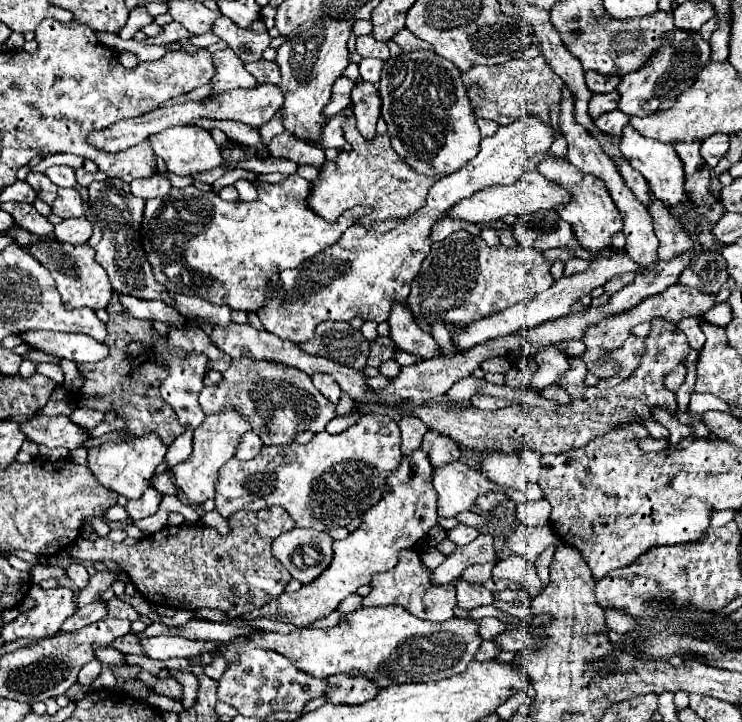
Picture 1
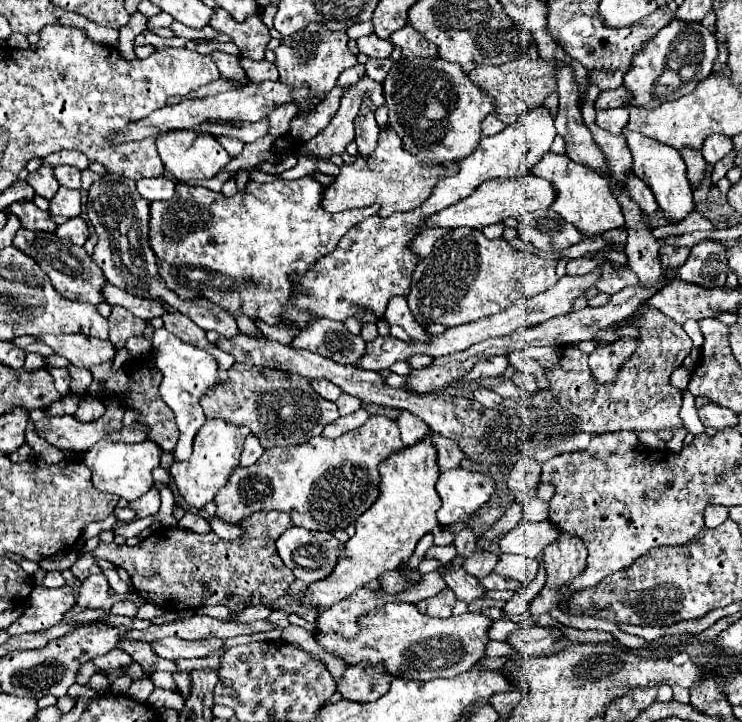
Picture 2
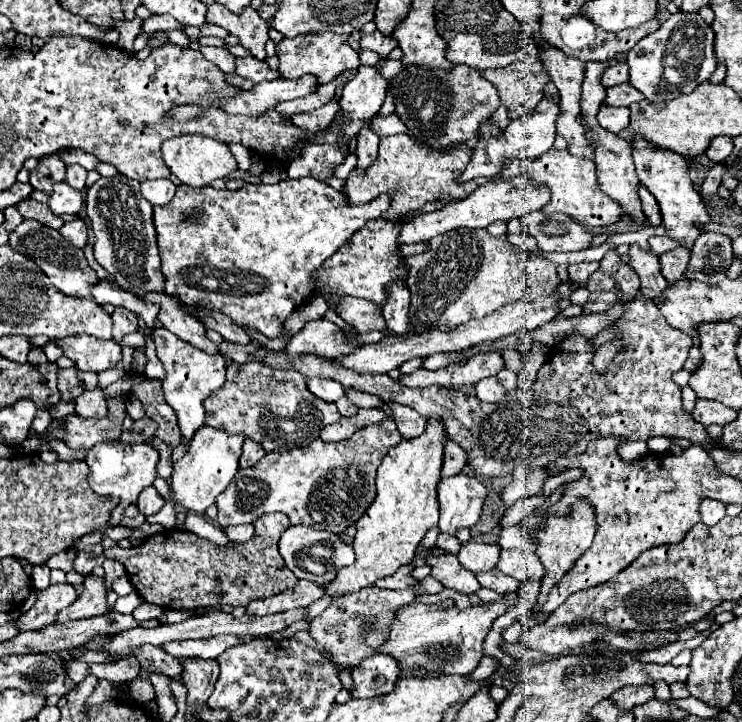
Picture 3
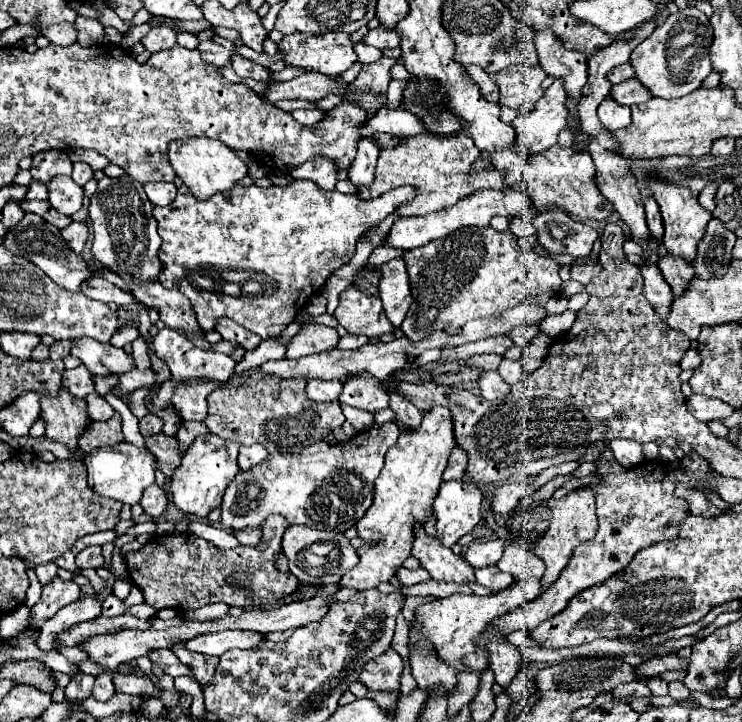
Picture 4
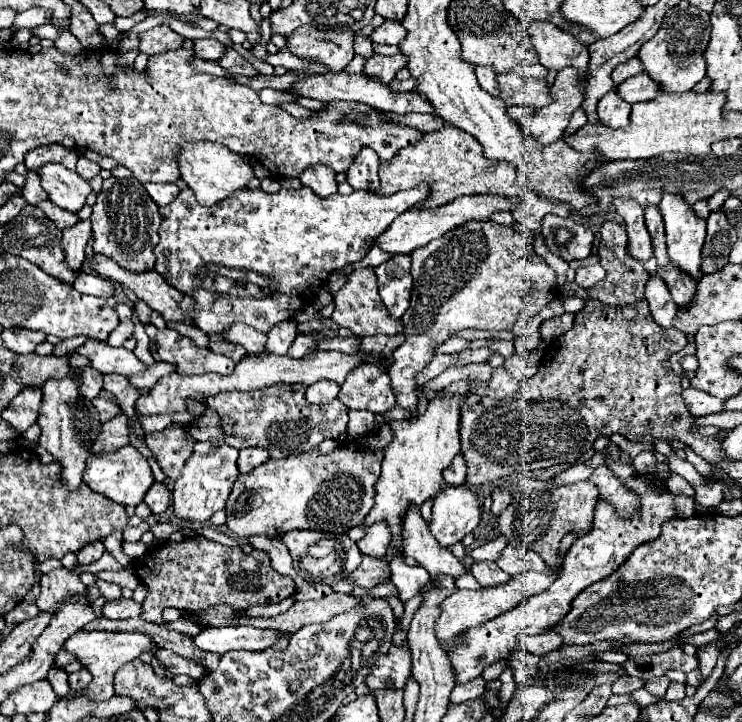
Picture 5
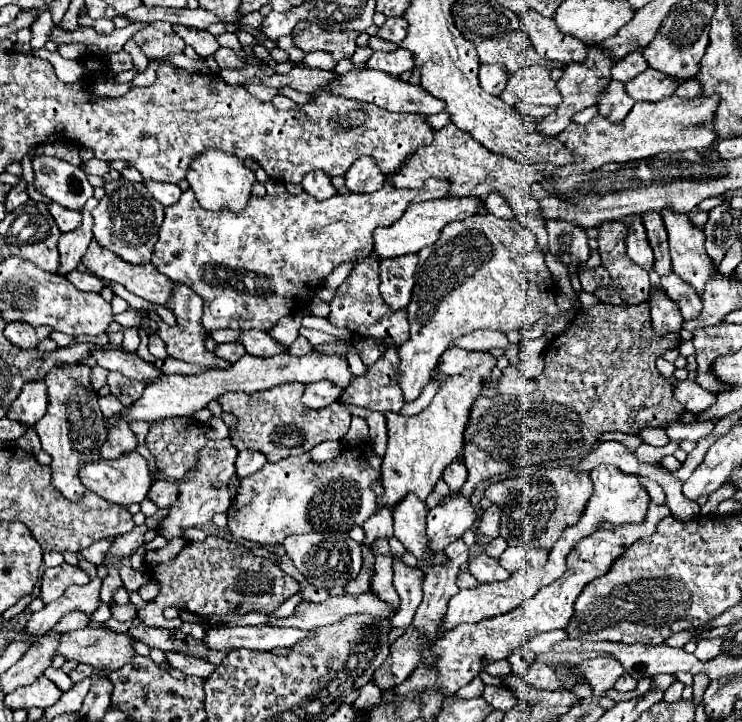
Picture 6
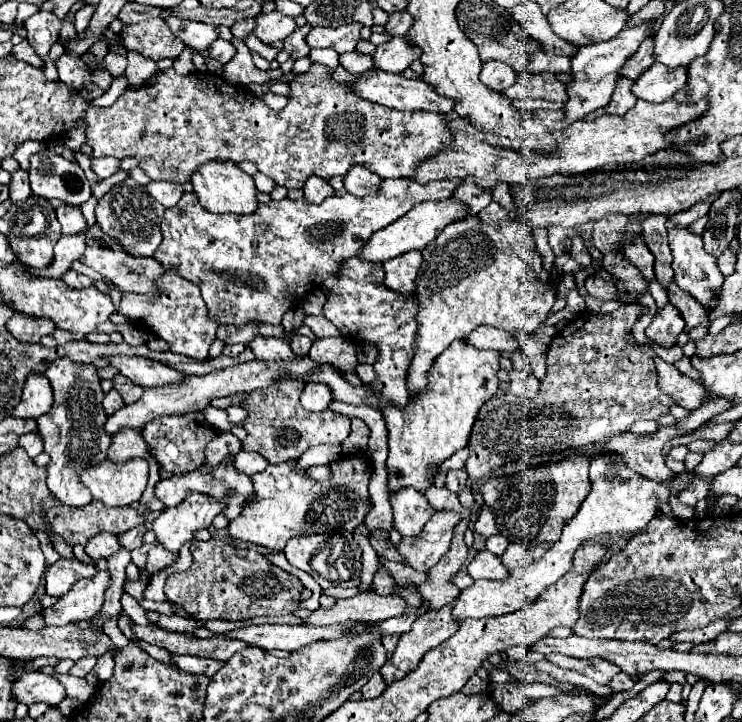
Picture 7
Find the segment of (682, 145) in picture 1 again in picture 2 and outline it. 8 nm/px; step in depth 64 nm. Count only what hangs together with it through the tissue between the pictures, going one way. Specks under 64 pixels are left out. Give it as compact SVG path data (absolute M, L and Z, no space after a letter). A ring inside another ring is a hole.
M684 148L680 150L680 156L684 158L686 166L688 166L688 180L692 184L692 188L698 188L702 184L702 178L704 178L704 172L706 172L706 162L700 154L700 150L692 150L692 148Z

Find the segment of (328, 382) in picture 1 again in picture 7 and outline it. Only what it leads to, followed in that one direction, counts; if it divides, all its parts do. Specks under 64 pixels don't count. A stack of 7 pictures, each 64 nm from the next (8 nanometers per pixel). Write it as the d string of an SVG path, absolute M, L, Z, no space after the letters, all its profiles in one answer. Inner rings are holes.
M306 382L300 402L310 412L322 412L332 402L332 390L330 390L330 386L326 386L322 382Z

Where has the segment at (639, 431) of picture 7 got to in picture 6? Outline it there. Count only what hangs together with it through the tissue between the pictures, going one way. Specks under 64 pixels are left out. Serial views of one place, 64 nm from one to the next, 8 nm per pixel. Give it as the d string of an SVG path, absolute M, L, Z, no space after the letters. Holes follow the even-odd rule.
M642 430L640 436L642 436L642 440L648 442L650 446L666 446L666 444L668 444L668 436L666 436L664 430L656 430L656 432L654 432L654 430L650 430L650 432L648 432L648 430Z

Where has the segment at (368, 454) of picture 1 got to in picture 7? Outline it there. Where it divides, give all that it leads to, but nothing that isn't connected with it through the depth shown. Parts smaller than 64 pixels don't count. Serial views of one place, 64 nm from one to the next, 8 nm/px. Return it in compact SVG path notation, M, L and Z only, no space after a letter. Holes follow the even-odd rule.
M348 454L332 462L328 480L308 478L306 470L296 468L298 460L290 460L278 466L268 464L260 474L252 476L254 494L242 508L240 516L230 520L228 532L232 538L264 546L272 552L282 552L288 538L326 534L360 526L366 514L372 510L368 480L372 476L372 460L368 454Z

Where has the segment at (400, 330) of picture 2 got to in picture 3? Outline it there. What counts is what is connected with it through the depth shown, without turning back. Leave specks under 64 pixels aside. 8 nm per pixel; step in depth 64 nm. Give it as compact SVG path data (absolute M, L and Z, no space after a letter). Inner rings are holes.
M396 286L396 290L392 290L392 294L388 296L388 302L382 308L382 316L388 324L388 328L398 334L412 334L414 328L408 324L408 306L410 306L410 294L406 286Z

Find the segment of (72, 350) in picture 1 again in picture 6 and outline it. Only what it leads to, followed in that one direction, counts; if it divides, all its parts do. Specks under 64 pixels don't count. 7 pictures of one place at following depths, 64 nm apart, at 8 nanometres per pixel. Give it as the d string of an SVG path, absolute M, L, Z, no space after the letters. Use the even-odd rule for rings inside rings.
M92 350L92 358L96 360L98 366L102 366L110 372L118 370L120 374L124 374L126 378L132 378L132 380L156 382L162 376L154 364L144 362L142 358L138 358L136 354L130 354L126 350Z

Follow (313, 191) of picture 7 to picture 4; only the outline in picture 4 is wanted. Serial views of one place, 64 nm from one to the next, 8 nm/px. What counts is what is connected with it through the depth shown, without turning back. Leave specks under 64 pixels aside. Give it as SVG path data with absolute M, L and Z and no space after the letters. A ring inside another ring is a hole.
M320 156L320 158L310 158L308 162L296 166L290 170L290 176L292 178L306 178L306 180L312 180L316 182L320 188L324 190L334 190L334 184L336 184L336 172L338 172L338 166L326 158L326 156Z

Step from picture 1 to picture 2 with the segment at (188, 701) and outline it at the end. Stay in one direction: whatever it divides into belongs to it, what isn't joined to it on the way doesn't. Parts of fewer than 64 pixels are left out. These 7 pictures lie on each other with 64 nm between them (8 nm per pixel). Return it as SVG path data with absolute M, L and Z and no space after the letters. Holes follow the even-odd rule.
M174 672L172 676L174 676L174 682L176 682L182 698L188 700L190 698L190 674L188 672Z

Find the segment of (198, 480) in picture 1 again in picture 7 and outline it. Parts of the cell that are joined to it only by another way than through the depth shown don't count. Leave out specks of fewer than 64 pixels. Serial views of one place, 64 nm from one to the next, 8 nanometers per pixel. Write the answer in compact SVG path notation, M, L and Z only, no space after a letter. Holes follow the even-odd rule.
M224 432L224 434L220 434L208 442L208 446L204 450L206 464L214 468L222 462L230 462L238 452L240 452L240 440L234 434ZM190 492L178 506L166 508L156 520L152 530L156 532L156 540L162 542L164 548L178 552L184 542L190 542L194 532L200 528L208 528L216 514L226 508L222 500L216 500L208 494Z

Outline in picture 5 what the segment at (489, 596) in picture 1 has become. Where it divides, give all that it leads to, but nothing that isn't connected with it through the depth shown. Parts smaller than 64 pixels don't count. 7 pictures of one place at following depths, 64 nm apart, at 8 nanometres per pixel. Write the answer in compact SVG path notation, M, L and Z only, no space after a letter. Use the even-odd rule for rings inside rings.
M410 508L402 522L404 556L412 556L432 578L466 574L466 566L448 548L442 548L432 536L428 524L422 520L418 508Z

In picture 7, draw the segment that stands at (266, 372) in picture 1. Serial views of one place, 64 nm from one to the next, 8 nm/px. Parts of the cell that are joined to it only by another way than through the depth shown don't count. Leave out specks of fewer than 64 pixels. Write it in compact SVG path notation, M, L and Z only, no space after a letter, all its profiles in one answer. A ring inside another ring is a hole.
M284 380L276 382L276 386L268 386L268 390L256 390L248 394L240 406L248 412L244 418L246 438L242 440L244 450L254 450L262 454L270 464L282 464L290 458L300 458L310 446L318 444L334 444L340 446L342 440L350 434L350 418L330 408L324 412L308 412L300 406L300 392L304 390L304 382L300 380Z

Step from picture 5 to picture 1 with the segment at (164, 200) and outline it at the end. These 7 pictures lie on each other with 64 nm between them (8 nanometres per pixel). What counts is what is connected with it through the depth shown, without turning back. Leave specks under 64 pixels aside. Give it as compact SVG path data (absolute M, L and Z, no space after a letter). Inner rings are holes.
M152 174L148 178L140 178L140 180L132 180L130 182L130 192L136 194L138 198L150 200L150 198L164 198L170 192L170 182L160 176L160 174Z

